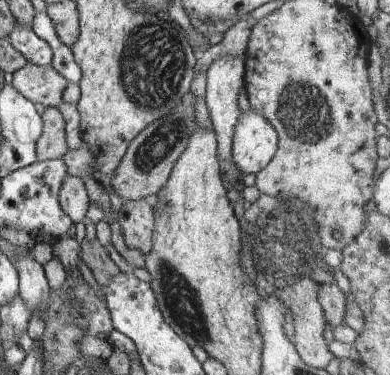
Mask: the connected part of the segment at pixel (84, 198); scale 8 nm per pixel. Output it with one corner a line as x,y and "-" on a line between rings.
68,174
63,179
58,201
74,223
83,221
91,203
84,179

